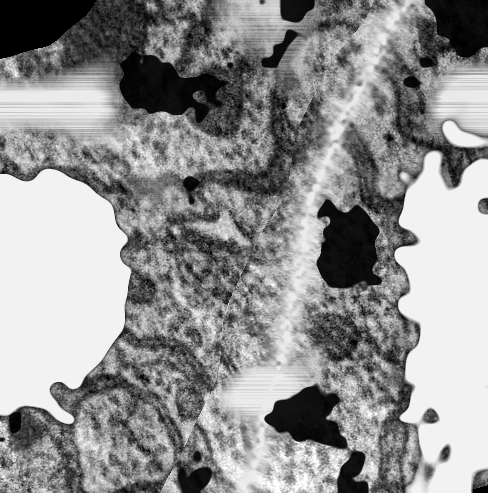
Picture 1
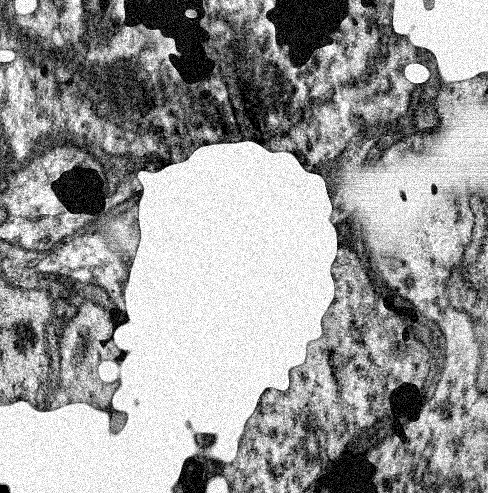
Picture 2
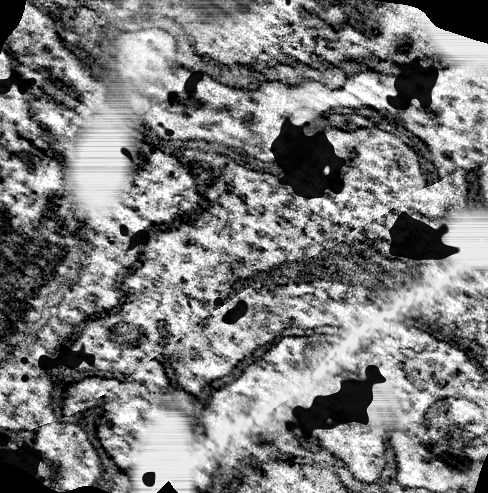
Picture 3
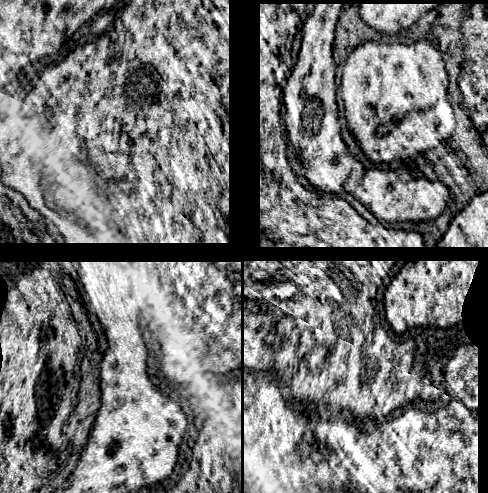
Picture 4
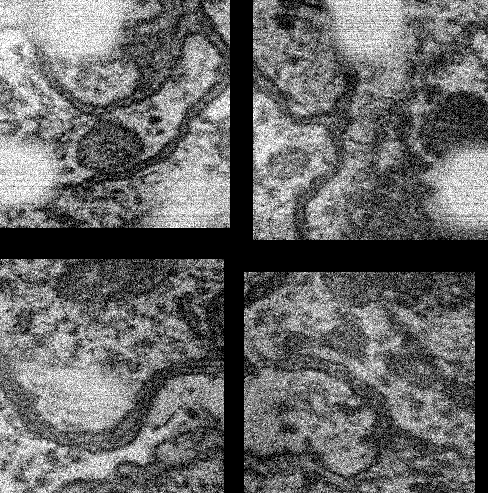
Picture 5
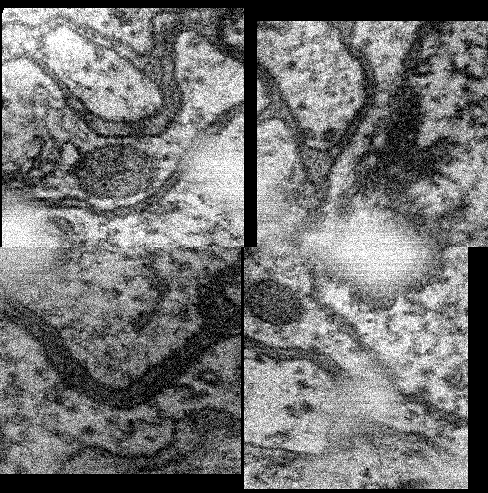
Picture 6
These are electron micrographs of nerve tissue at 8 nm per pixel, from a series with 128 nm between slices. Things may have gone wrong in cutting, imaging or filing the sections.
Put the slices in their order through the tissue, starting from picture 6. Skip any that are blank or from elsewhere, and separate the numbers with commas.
6, 2, 5, 3, 1, 4

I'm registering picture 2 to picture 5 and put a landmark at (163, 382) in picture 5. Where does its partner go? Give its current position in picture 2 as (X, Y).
(383, 281)

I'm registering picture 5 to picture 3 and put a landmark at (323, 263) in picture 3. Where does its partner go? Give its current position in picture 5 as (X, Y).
(136, 267)

